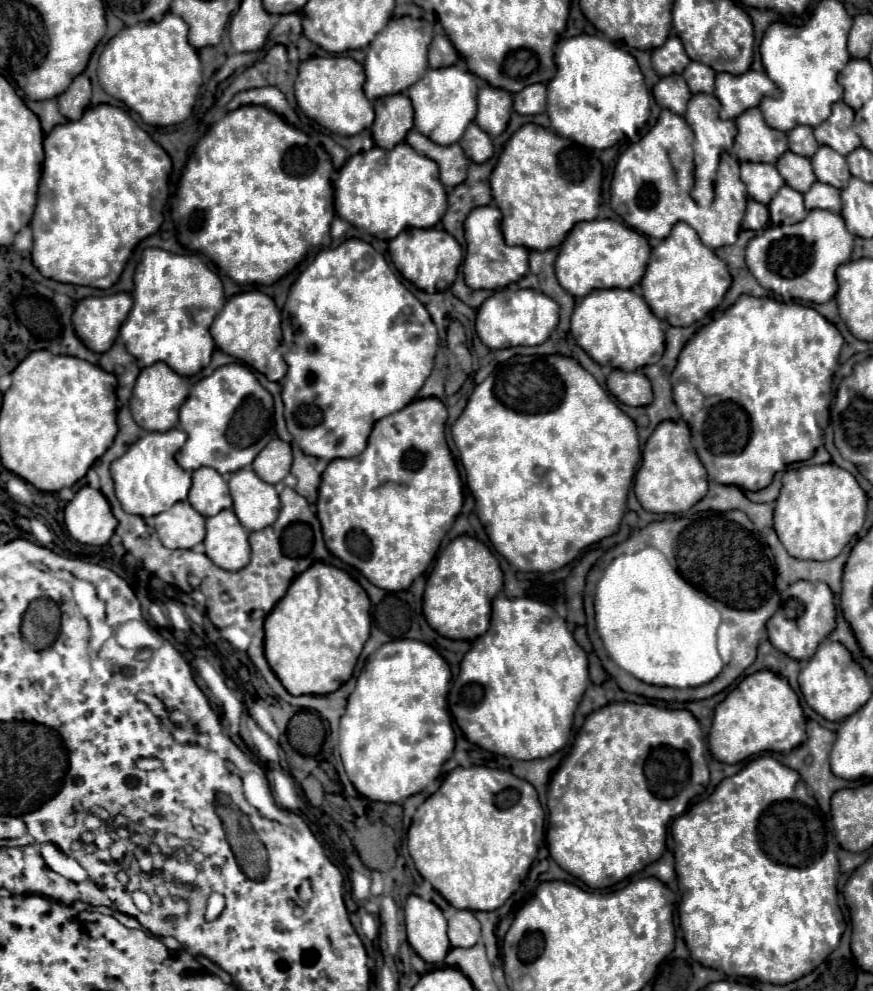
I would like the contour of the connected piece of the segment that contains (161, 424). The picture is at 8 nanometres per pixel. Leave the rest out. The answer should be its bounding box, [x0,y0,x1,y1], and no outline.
[130,362,188,432]

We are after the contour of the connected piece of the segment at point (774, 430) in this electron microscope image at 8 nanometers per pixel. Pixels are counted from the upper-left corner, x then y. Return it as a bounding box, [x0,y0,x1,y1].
[670,294,844,490]

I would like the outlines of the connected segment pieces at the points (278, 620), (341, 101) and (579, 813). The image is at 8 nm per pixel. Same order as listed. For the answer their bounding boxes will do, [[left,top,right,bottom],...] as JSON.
[[264,562,370,694],[294,56,374,136],[546,702,708,888]]

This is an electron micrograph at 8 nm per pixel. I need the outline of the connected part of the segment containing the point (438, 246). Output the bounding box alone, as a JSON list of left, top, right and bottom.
[388,228,462,294]

